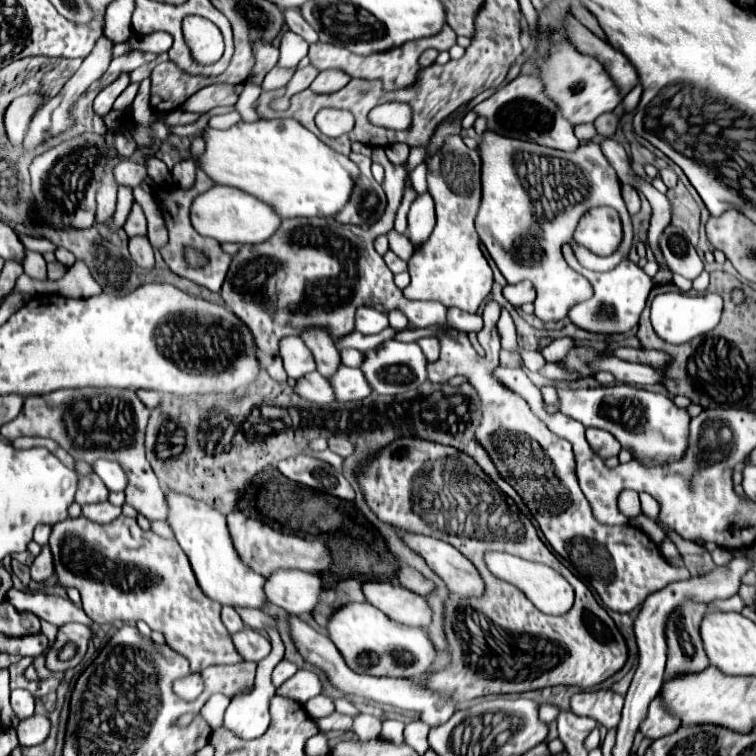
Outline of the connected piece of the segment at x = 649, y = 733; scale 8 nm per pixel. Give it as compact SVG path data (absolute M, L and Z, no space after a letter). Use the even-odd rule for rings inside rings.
M657 697L649 705L649 715L641 723L641 733L649 739L659 739L659 737L669 735L675 729L679 729L679 725L681 723L663 707L663 701L659 701L659 697Z

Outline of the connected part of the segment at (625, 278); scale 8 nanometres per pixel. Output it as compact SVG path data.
M569 244L563 246L562 253L567 264L573 267L577 273L581 273L583 277L587 277L589 283L595 289L595 295L589 301L579 303L569 311L569 319L577 327L593 331L593 333L625 333L625 331L629 331L631 327L635 327L639 323L639 315L645 307L647 295L653 289L651 277L647 277L641 267L637 267L633 261L625 259L613 271L595 273L595 271L589 271L589 269L579 265L579 261L573 255L573 249Z

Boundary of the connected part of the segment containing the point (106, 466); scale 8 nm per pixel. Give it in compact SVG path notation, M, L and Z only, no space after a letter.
M97 461L93 465L93 471L97 475L103 475L103 483L107 485L109 491L123 491L127 487L127 477L125 477L125 471L121 469L119 463L115 461Z

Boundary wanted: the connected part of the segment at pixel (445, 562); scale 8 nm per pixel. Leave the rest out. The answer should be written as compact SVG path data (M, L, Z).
M397 529L403 543L417 555L421 555L427 563L427 567L443 579L447 589L461 597L473 597L481 595L483 581L477 575L477 569L471 561L467 561L453 545L443 543L433 537L417 535L417 533L405 533L403 529Z

